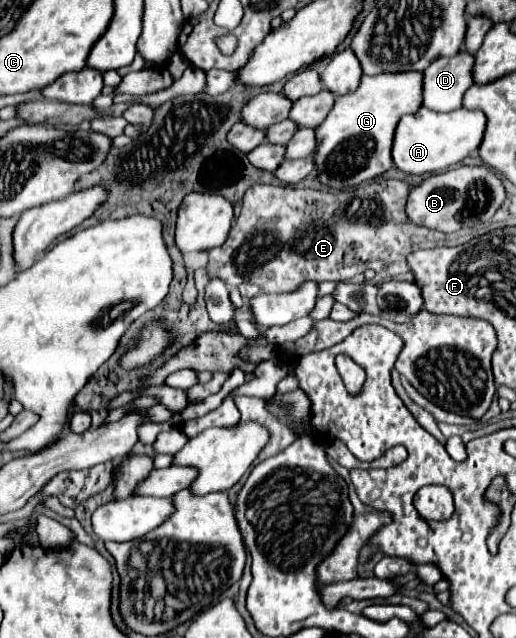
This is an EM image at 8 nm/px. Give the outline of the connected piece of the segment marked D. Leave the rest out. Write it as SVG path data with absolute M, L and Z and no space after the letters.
M463 51L455 57L435 59L425 69L423 105L433 111L453 111L461 107L463 93L473 85L473 57Z

